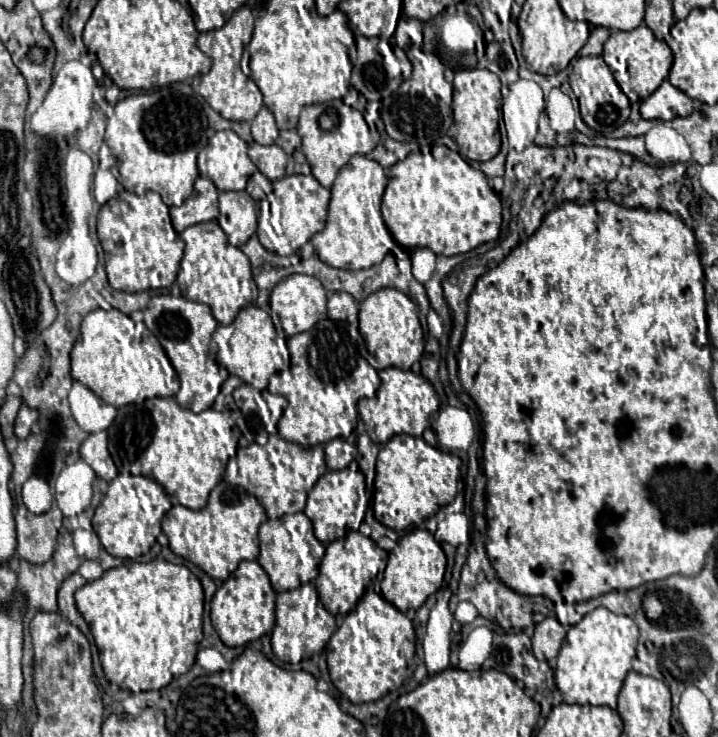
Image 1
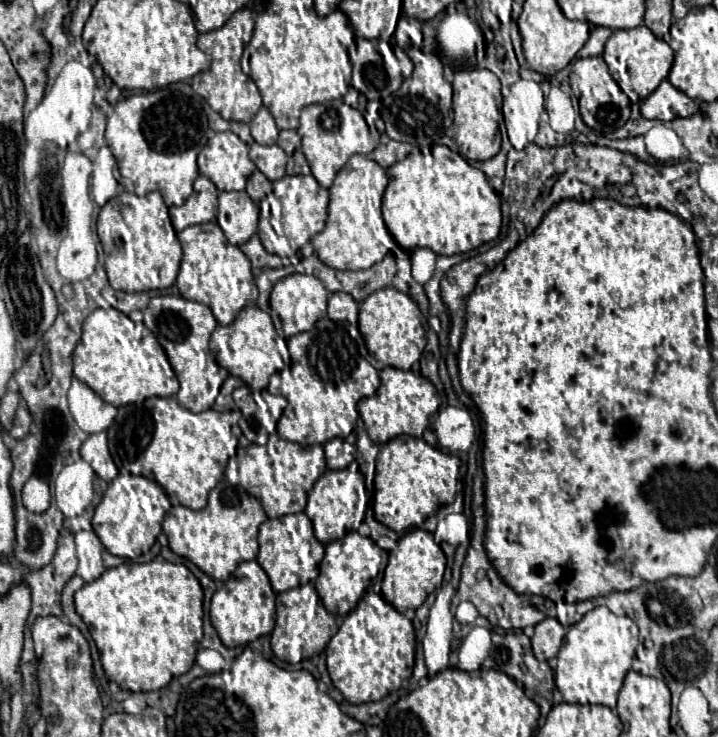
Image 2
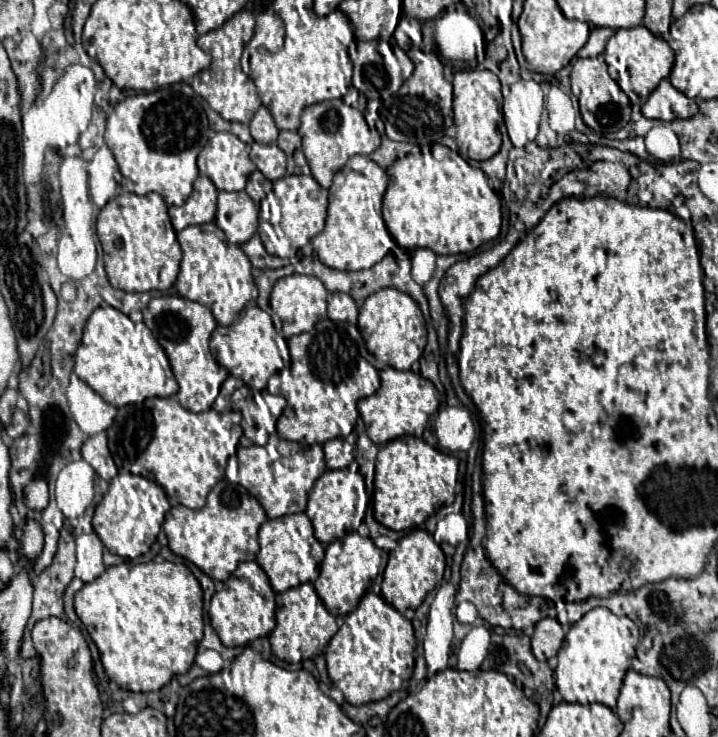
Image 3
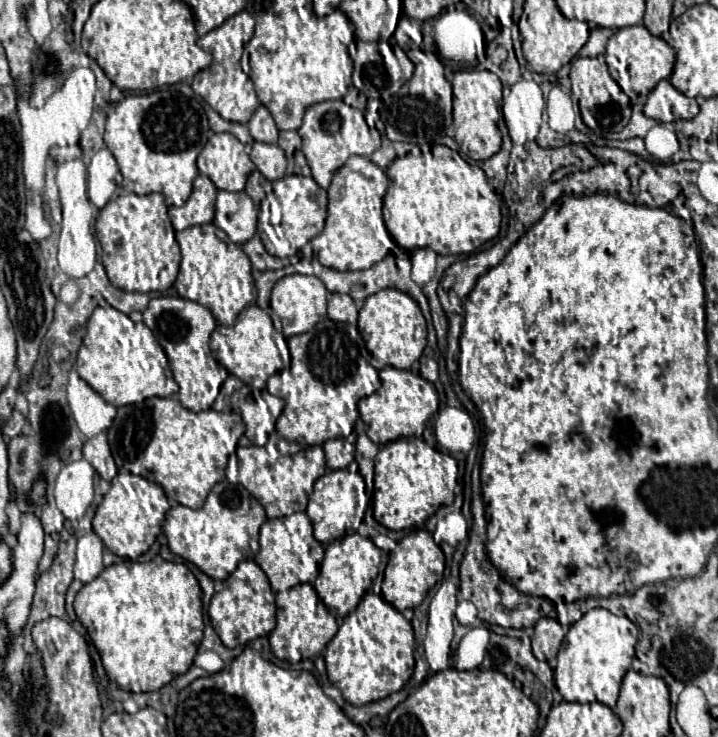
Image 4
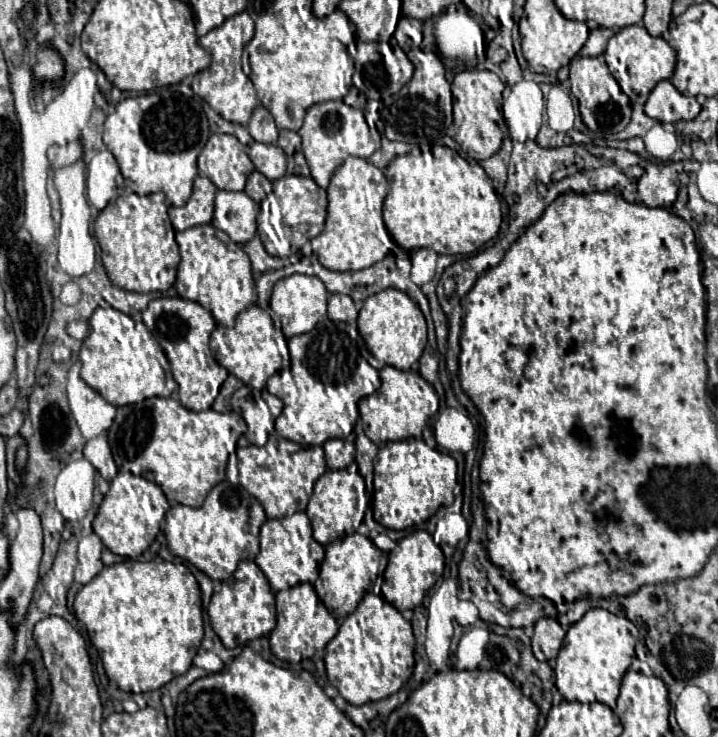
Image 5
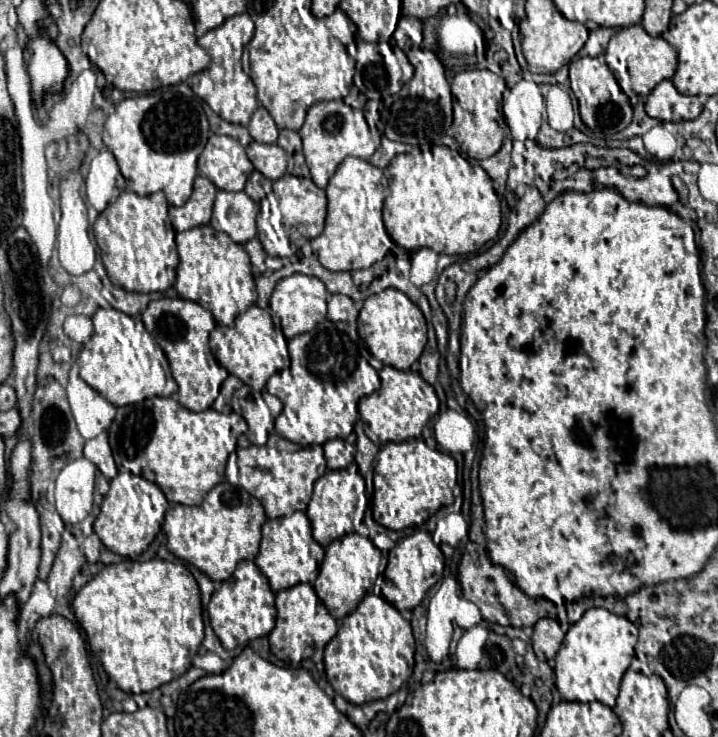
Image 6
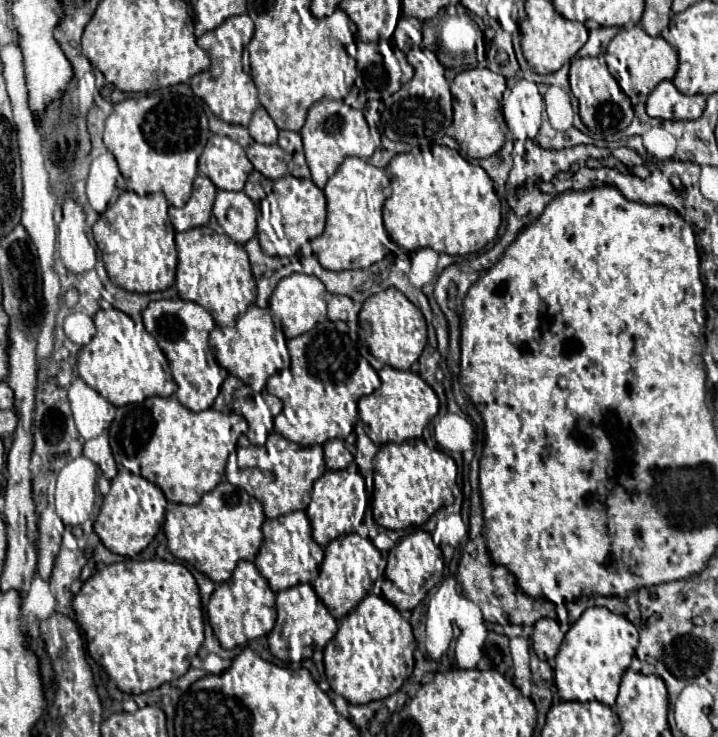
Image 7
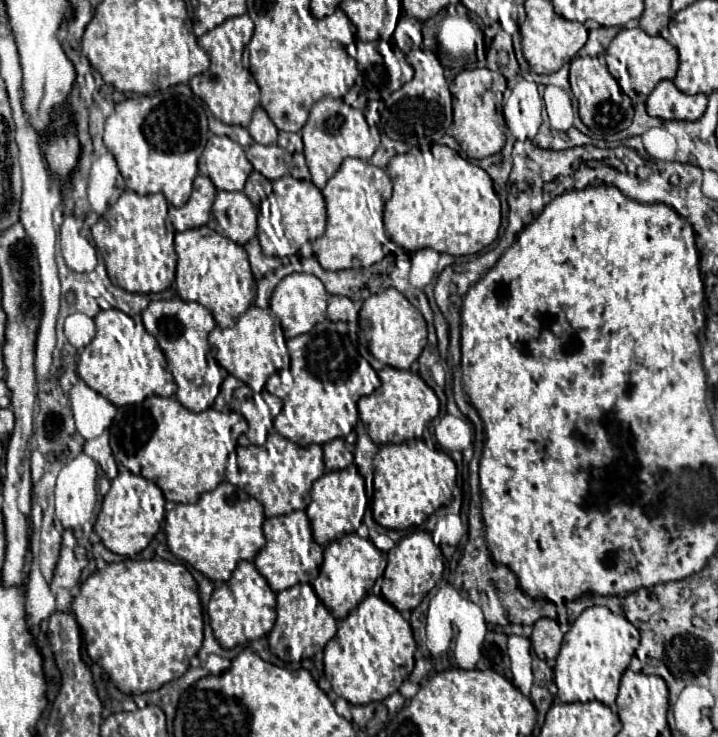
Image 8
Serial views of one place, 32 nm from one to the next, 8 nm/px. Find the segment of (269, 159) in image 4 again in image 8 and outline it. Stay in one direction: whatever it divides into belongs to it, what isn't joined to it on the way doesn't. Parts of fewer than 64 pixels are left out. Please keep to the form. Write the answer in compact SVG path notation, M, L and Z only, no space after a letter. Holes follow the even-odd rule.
M254 142L252 146L246 148L246 158L252 162L254 170L258 170L268 180L278 180L284 174L288 174L290 154L276 144L264 146Z

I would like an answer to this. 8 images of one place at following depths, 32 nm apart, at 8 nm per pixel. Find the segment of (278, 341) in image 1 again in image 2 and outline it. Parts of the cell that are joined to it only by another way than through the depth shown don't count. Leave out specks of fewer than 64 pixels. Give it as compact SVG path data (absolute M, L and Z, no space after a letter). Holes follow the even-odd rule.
M250 304L240 310L238 318L230 326L218 326L212 332L209 347L214 350L216 362L232 376L242 378L250 388L264 390L272 374L290 365L287 341L278 335L268 312Z

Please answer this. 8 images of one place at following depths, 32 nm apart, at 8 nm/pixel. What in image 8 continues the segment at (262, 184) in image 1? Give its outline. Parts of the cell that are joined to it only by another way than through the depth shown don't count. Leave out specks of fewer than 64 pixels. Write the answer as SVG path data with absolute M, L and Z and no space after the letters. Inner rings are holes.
M252 171L244 186L244 194L252 200L252 204L258 206L271 192L272 182L259 172Z

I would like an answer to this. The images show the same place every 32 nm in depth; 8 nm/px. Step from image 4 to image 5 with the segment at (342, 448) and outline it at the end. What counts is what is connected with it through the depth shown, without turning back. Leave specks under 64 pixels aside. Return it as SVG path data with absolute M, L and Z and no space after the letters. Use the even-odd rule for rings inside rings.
M328 440L324 444L326 464L330 470L346 468L354 460L355 446L346 440Z

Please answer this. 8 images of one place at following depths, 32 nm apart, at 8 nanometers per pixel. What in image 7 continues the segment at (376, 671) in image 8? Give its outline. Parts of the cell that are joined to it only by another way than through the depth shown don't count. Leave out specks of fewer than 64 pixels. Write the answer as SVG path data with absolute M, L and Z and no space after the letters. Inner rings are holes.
M368 594L356 610L352 610L340 624L336 636L328 642L324 648L324 666L326 666L326 680L330 682L332 690L340 696L344 696L350 704L368 704L372 700L384 700L386 696L398 692L402 684L410 678L414 668L414 634L408 620L402 618L402 614L388 604L382 596Z

